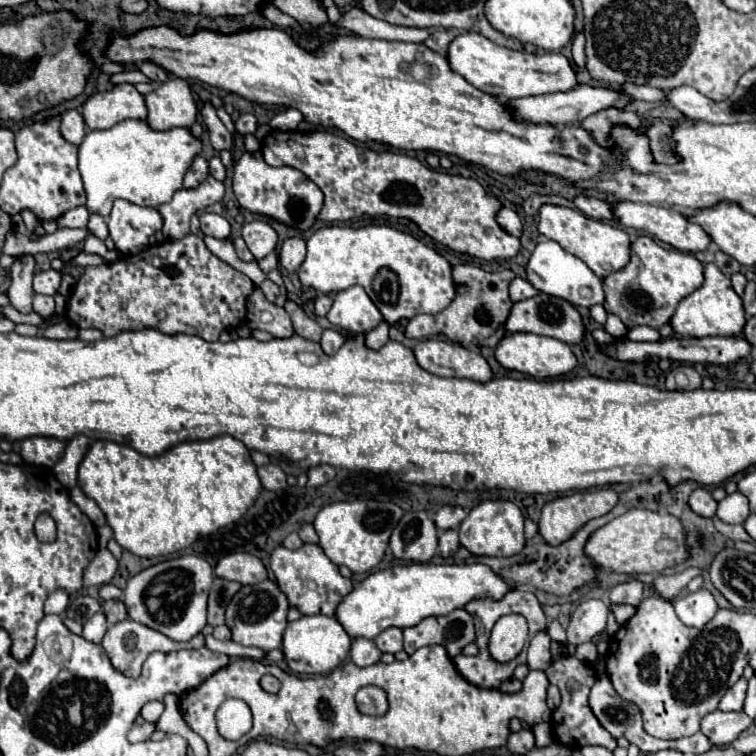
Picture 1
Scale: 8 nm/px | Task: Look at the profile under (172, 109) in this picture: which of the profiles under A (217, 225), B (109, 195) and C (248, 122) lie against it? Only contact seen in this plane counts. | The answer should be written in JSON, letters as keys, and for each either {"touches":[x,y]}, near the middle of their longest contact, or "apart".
{"A":"apart","B":{"touches":[164,130]},"C":"apart"}

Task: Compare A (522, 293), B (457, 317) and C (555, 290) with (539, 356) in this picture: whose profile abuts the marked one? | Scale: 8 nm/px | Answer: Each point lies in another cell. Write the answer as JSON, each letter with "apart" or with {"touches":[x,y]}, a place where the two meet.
{"A":"apart","B":{"touches":[500,339]},"C":"apart"}

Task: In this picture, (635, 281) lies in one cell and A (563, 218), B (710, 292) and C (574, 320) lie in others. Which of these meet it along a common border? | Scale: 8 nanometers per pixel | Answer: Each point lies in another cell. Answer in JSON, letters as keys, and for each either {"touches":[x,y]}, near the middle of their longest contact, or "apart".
{"A":{"touches":[624,265]},"B":{"touches":[688,294]},"C":"apart"}

